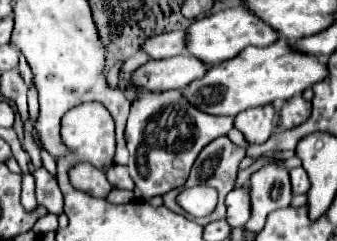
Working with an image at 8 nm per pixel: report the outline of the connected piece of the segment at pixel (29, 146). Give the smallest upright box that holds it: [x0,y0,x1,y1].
[23,117,42,168]

